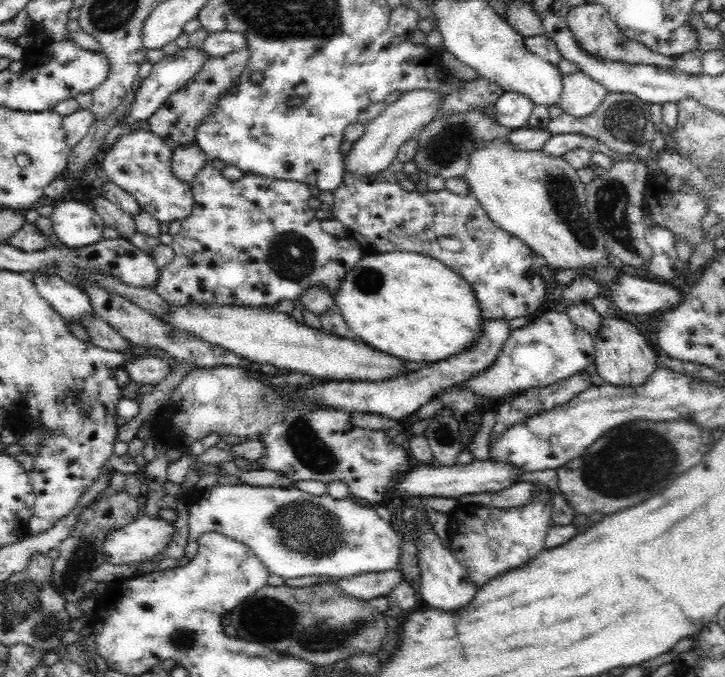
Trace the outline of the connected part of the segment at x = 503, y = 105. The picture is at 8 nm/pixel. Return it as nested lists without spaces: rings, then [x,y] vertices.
[[[505,92],[497,99],[495,108],[498,114],[494,119],[498,124],[505,126],[506,130],[511,131],[520,129],[526,124],[532,114],[534,104],[530,97],[516,92]]]

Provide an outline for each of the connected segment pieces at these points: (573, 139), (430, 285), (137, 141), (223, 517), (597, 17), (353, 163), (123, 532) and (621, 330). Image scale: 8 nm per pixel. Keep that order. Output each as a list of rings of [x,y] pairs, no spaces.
[[[582,133],[552,135],[541,147],[546,154],[556,157],[563,157],[569,150],[577,148],[588,150],[590,153],[602,152],[609,156],[613,162],[626,161],[625,155],[622,156],[619,152],[614,152],[607,144]]]
[[[365,253],[344,275],[333,302],[360,342],[405,362],[447,360],[471,349],[483,333],[484,321],[470,284],[428,255]]]
[[[150,130],[132,131],[116,138],[103,153],[102,168],[109,180],[129,192],[160,224],[183,221],[192,212],[195,199],[192,198],[190,182],[180,181],[172,174],[173,152],[159,135]]]
[[[242,483],[242,485],[218,484],[217,486],[202,491],[200,498],[194,504],[186,502],[188,507],[187,523],[188,538],[185,546],[185,557],[189,560],[194,558],[197,552],[197,540],[204,533],[220,533],[226,535],[246,546],[249,546],[255,556],[262,562],[262,565],[269,570],[269,574],[277,574],[282,578],[298,578],[298,576],[334,576],[335,578],[348,578],[348,576],[356,576],[356,574],[364,574],[364,572],[382,572],[398,568],[401,557],[401,537],[400,534],[394,532],[394,528],[388,521],[384,521],[375,511],[375,506],[361,504],[352,498],[334,499],[328,494],[315,496],[306,493],[297,487],[272,487],[272,486],[255,486]]]
[[[584,3],[572,8],[566,17],[568,29],[575,38],[576,43],[582,51],[590,54],[592,57],[602,59],[604,61],[620,62],[622,64],[654,66],[674,66],[673,58],[662,56],[660,53],[654,53],[646,44],[628,38],[618,25],[610,18],[609,12],[605,6],[600,3]]]
[[[419,89],[386,101],[384,111],[364,125],[364,134],[343,155],[344,174],[373,175],[388,169],[397,160],[399,148],[406,141],[415,141],[419,132],[439,112],[441,101],[439,92]]]
[[[142,514],[130,524],[122,526],[122,528],[114,528],[114,530],[108,532],[104,542],[102,542],[101,557],[106,563],[113,565],[152,560],[154,554],[158,554],[160,550],[164,550],[168,546],[174,532],[176,532],[174,525],[162,518],[148,518]]]
[[[626,315],[601,318],[599,331],[593,337],[593,342],[596,350],[596,368],[605,383],[616,386],[638,386],[651,376],[659,365],[655,350],[647,339],[648,337],[635,326],[634,320],[626,318]]]

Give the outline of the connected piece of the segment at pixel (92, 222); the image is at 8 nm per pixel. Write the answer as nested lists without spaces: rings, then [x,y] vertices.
[[[74,199],[58,201],[56,206],[53,206],[53,211],[49,218],[57,238],[64,243],[66,247],[72,247],[74,249],[98,242],[101,239],[100,234],[102,234],[102,228],[106,228],[100,215],[95,210]]]

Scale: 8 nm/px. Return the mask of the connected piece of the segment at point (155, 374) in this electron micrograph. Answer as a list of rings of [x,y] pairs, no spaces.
[[[155,355],[130,357],[126,371],[128,378],[138,385],[157,384],[170,372],[168,364]]]

